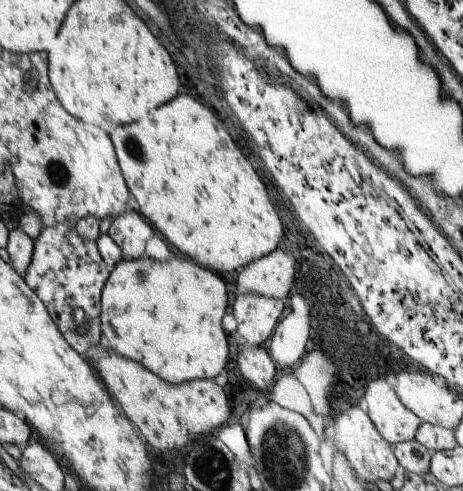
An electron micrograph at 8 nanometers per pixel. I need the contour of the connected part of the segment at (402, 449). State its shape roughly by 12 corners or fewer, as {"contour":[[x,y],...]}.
{"contour":[[415,438],[393,447],[404,470],[430,473],[432,452]]}

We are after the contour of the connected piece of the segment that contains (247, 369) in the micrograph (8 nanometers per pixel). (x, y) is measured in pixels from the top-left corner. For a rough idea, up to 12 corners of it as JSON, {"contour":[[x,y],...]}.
{"contour":[[267,346],[247,348],[237,359],[246,382],[268,395],[276,367]]}

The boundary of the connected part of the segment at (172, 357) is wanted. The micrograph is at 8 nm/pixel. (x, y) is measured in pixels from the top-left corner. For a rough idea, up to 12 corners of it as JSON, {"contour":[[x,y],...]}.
{"contour":[[122,259],[101,334],[170,384],[229,361],[220,274]]}

